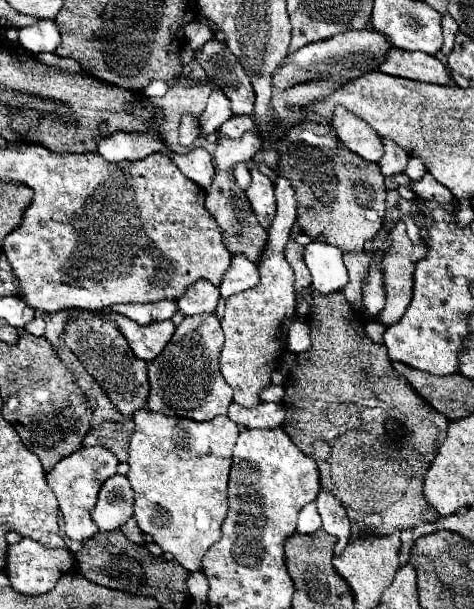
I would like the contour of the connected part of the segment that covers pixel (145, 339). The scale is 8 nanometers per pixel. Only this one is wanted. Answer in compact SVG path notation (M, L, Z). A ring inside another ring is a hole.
M113 311L101 313L101 315L113 319L117 323L117 327L121 327L133 353L145 361L155 359L165 349L165 345L171 341L171 337L175 333L175 325L171 319L155 321L149 325L139 325L137 321L125 319L125 315L117 315Z

